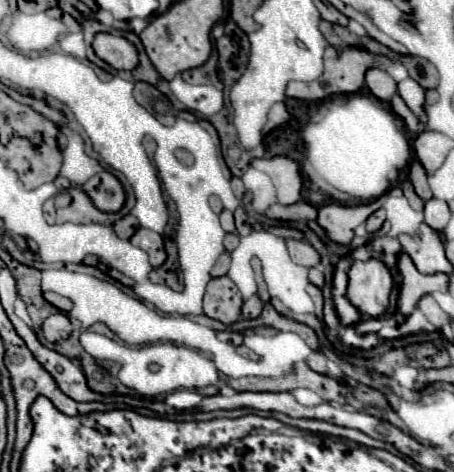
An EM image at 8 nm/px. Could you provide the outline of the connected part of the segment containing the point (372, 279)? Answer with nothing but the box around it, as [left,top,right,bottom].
[347,258,393,318]

